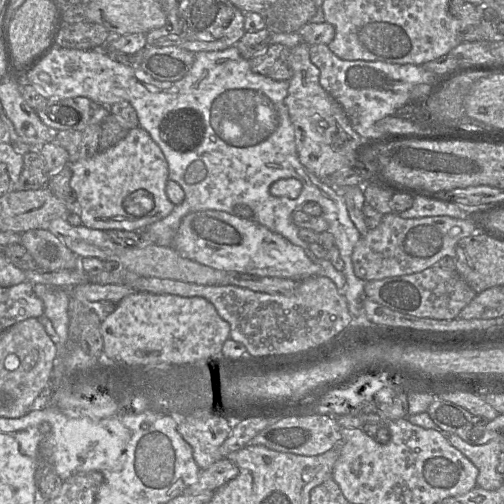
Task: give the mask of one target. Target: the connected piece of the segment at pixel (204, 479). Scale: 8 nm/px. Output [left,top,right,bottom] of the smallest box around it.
[182,458,239,495]

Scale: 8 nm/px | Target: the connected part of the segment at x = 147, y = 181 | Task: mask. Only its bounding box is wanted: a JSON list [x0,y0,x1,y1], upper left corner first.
[70,126,175,232]

